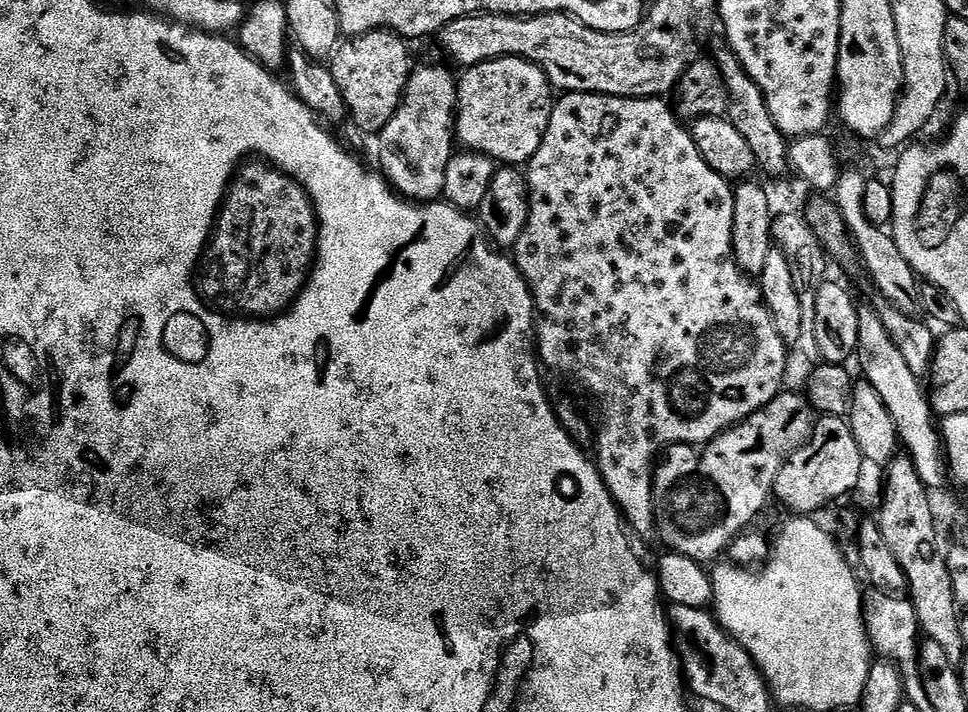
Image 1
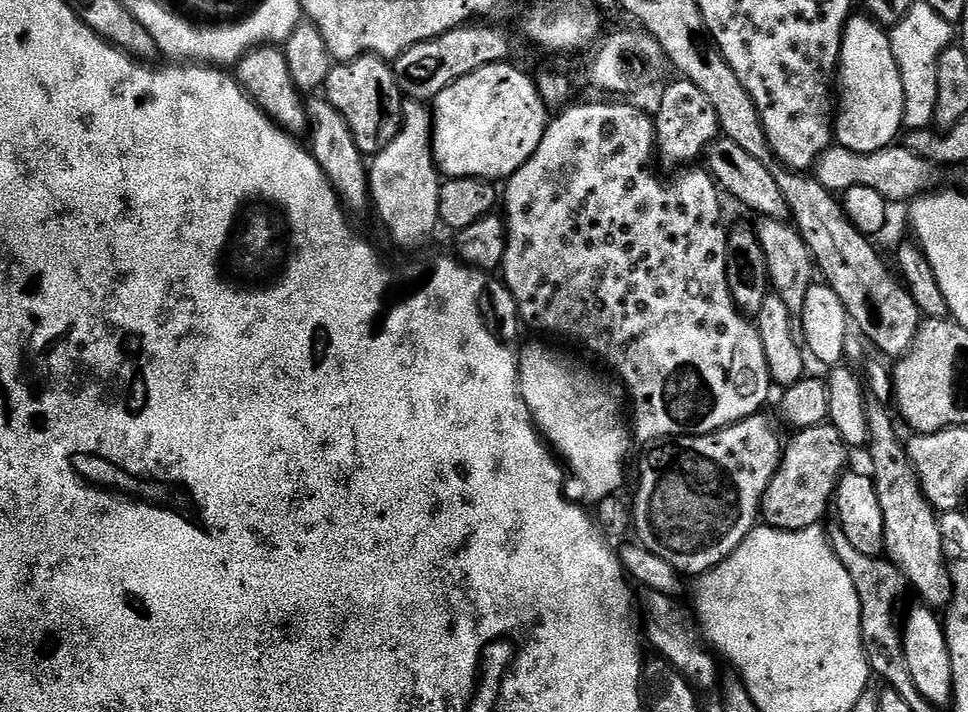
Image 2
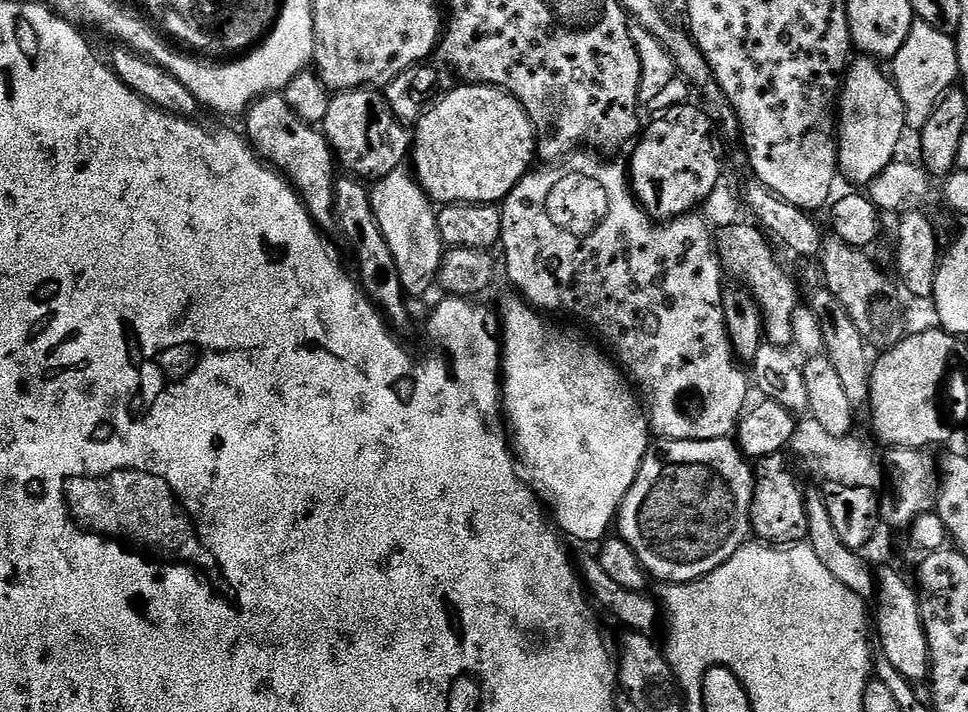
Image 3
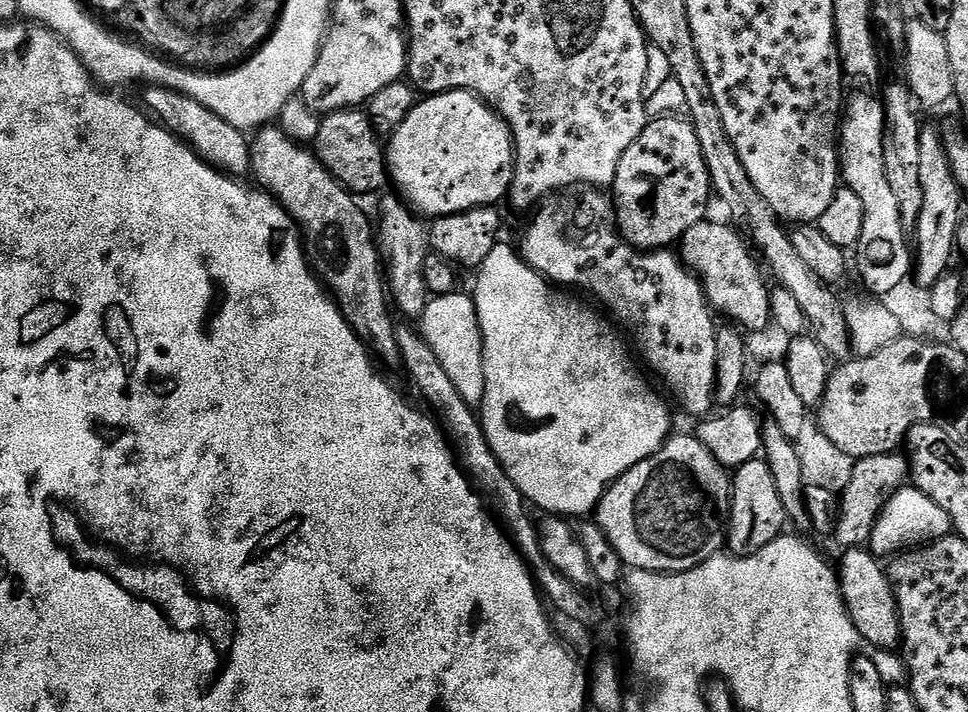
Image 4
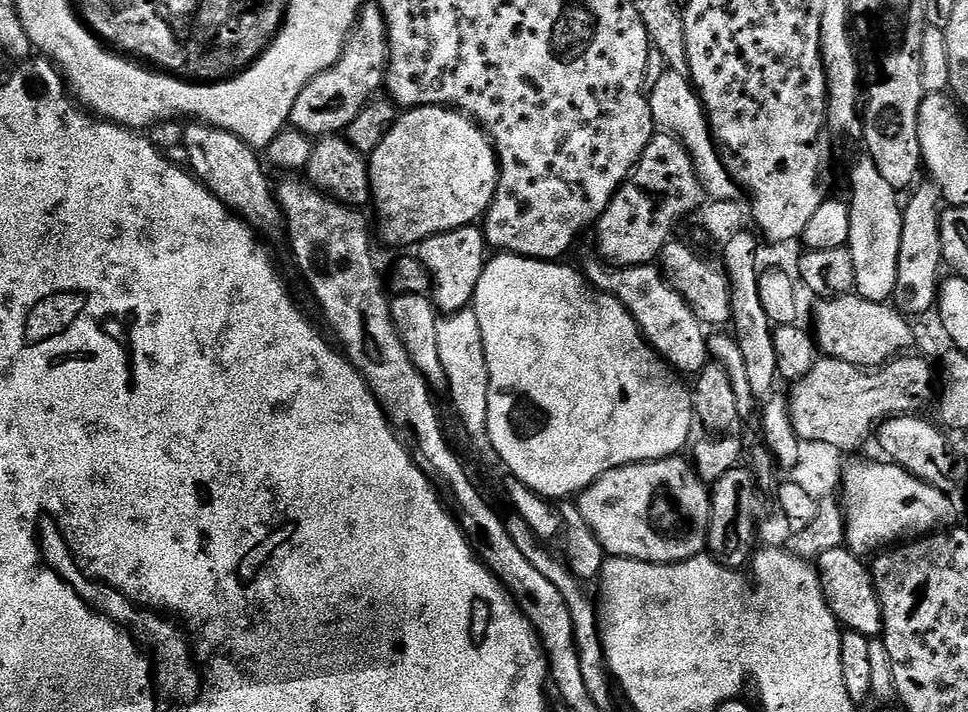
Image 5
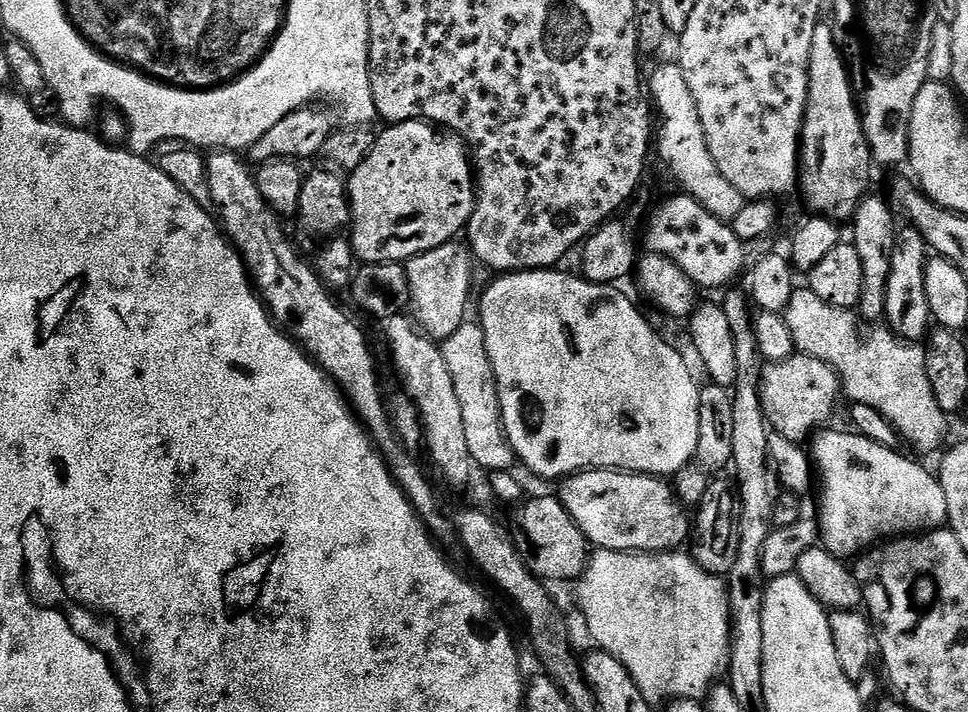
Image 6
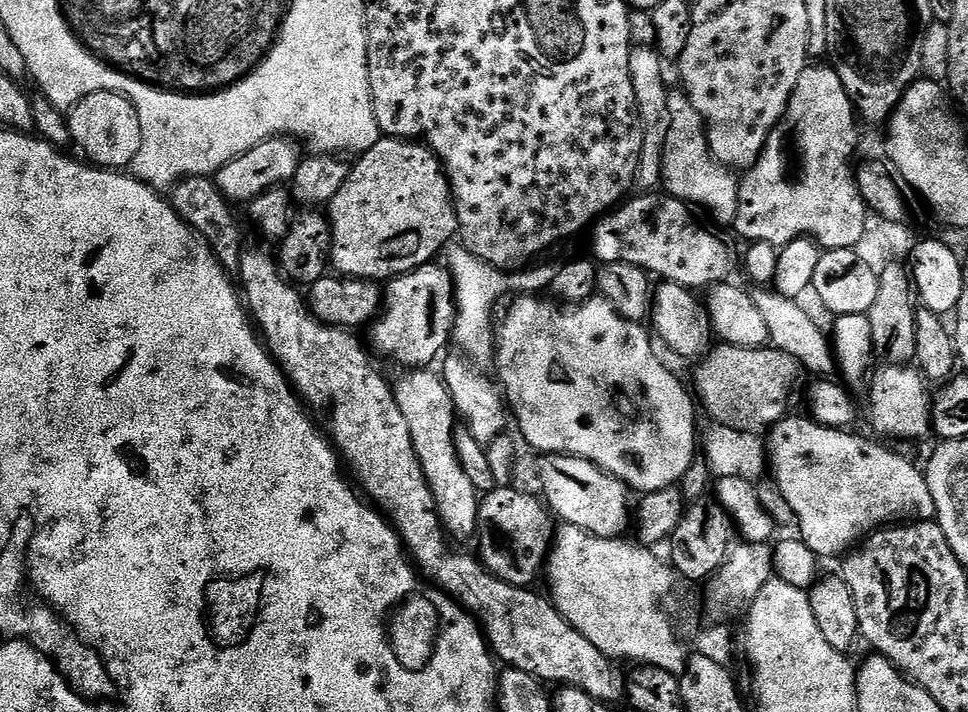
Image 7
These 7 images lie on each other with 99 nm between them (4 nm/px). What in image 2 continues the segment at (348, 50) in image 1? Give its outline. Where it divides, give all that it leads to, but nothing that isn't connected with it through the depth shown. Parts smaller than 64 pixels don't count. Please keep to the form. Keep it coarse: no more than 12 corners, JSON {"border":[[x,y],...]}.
{"border":[[385,57],[333,63],[323,91],[361,152],[400,131],[406,100]]}

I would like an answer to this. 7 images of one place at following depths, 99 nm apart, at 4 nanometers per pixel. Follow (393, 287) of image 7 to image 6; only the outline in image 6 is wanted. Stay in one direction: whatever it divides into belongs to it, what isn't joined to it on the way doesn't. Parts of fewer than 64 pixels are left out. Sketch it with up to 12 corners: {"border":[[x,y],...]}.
{"border":[[460,242],[406,261],[410,315],[437,342],[466,323],[474,257]]}

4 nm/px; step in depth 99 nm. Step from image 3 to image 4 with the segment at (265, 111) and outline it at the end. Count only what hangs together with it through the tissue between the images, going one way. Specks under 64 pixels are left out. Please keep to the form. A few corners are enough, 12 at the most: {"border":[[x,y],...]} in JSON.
{"border":[[279,126],[251,179],[381,365],[399,365],[378,236],[357,197]]}

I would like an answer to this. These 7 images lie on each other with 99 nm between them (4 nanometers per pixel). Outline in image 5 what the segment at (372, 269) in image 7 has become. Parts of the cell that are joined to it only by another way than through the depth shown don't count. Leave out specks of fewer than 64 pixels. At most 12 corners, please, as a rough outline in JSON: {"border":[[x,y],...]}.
{"border":[[409,108],[367,157],[381,238],[476,224],[500,162],[475,120]]}

